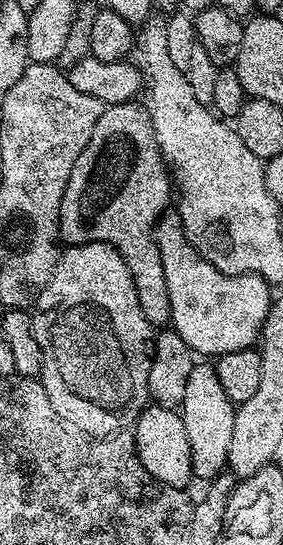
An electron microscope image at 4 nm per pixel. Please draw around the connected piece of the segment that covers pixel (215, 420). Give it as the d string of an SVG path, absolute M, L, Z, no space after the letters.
M193 365L186 380L184 403L178 407L186 424L186 437L190 440L190 460L192 472L197 479L211 480L225 473L230 452L230 436L234 432L236 406L226 396L222 384L218 381L215 365Z

